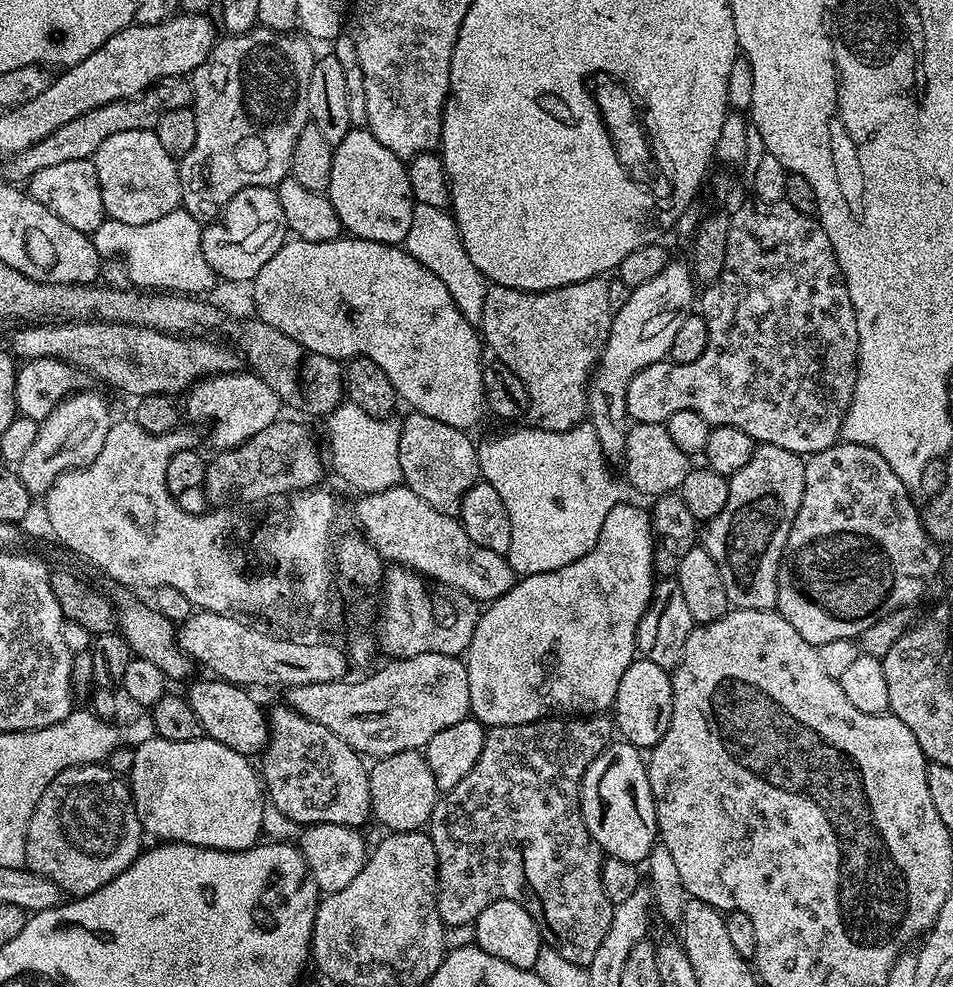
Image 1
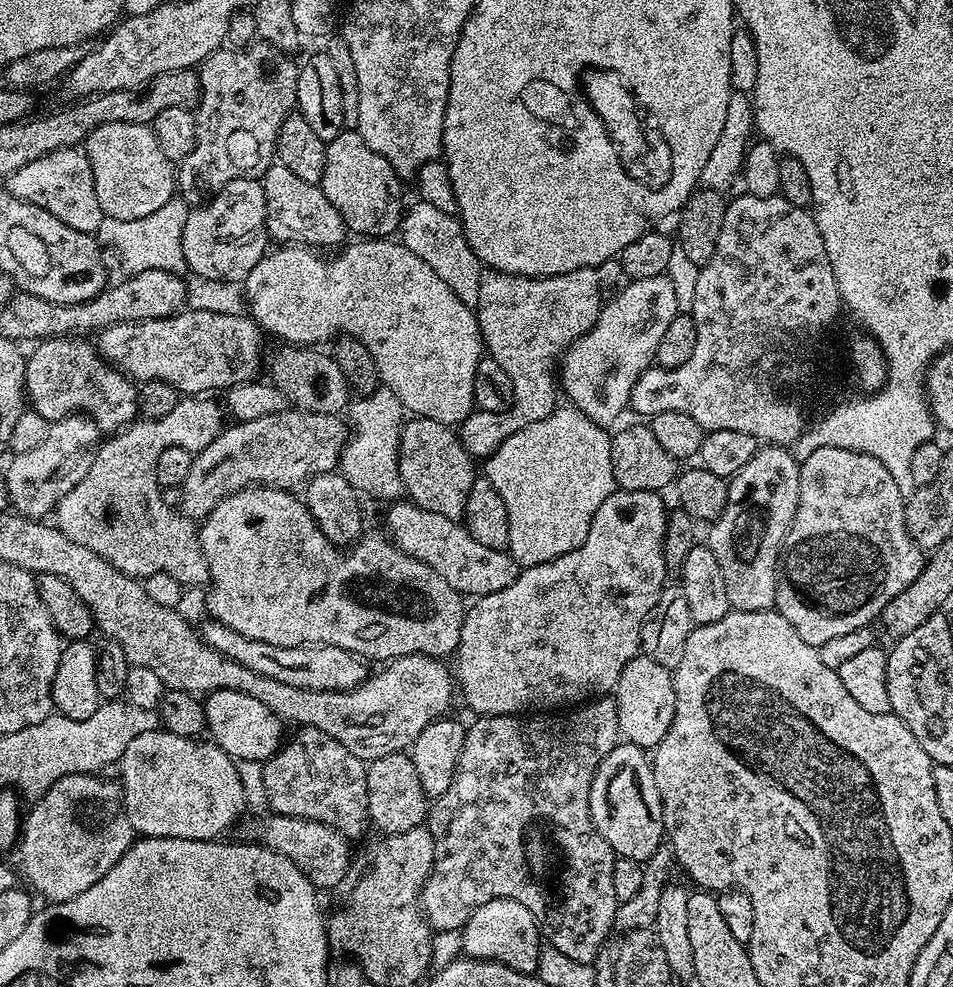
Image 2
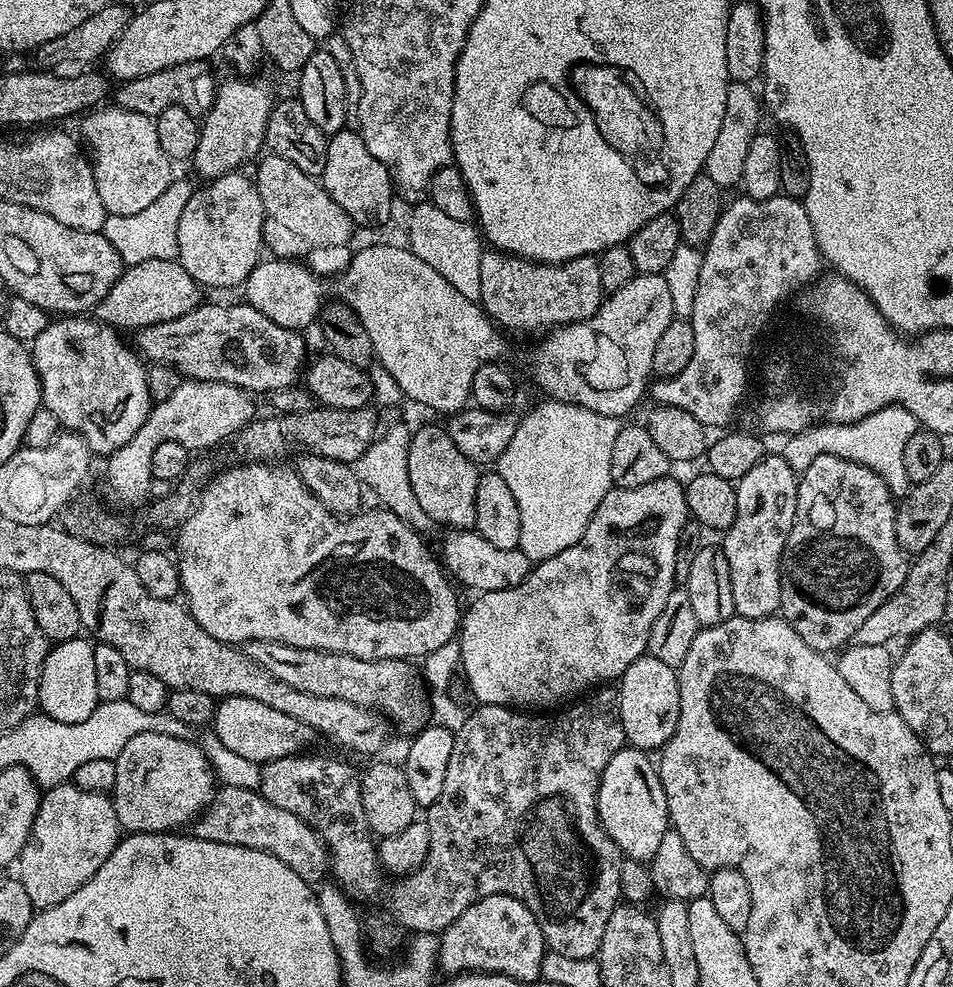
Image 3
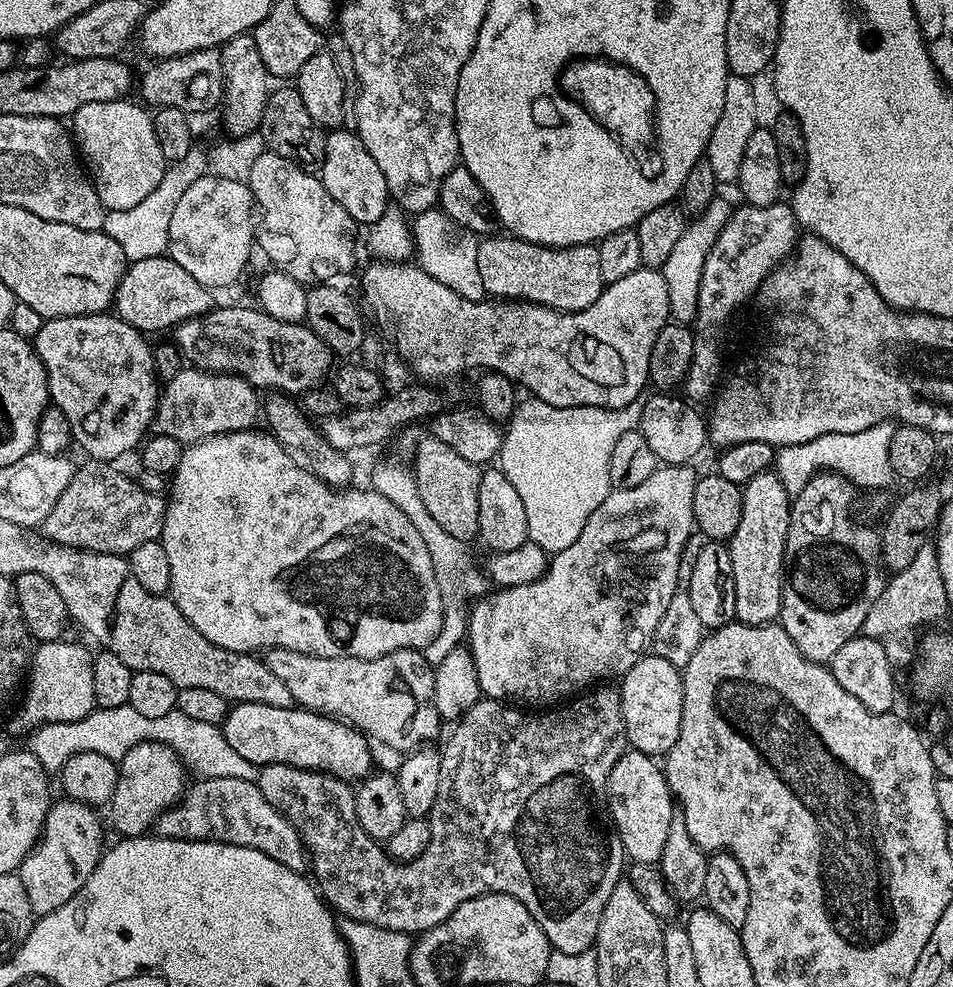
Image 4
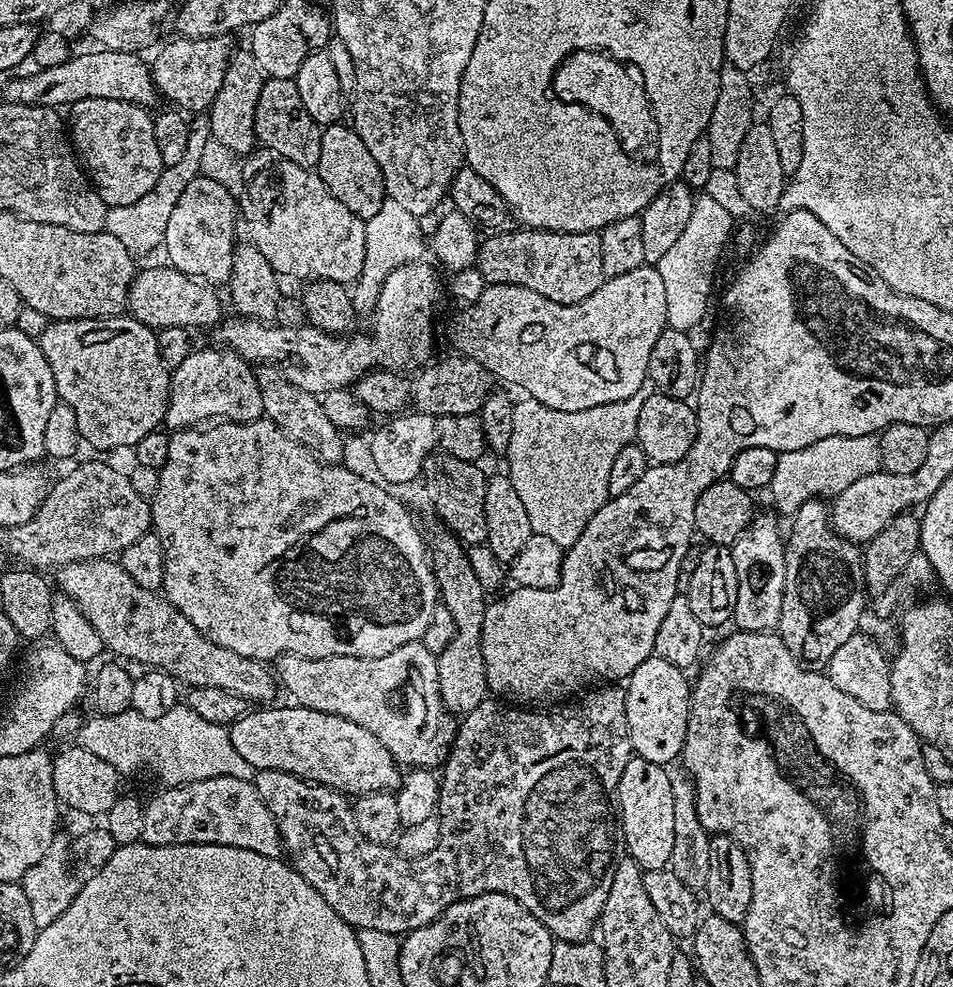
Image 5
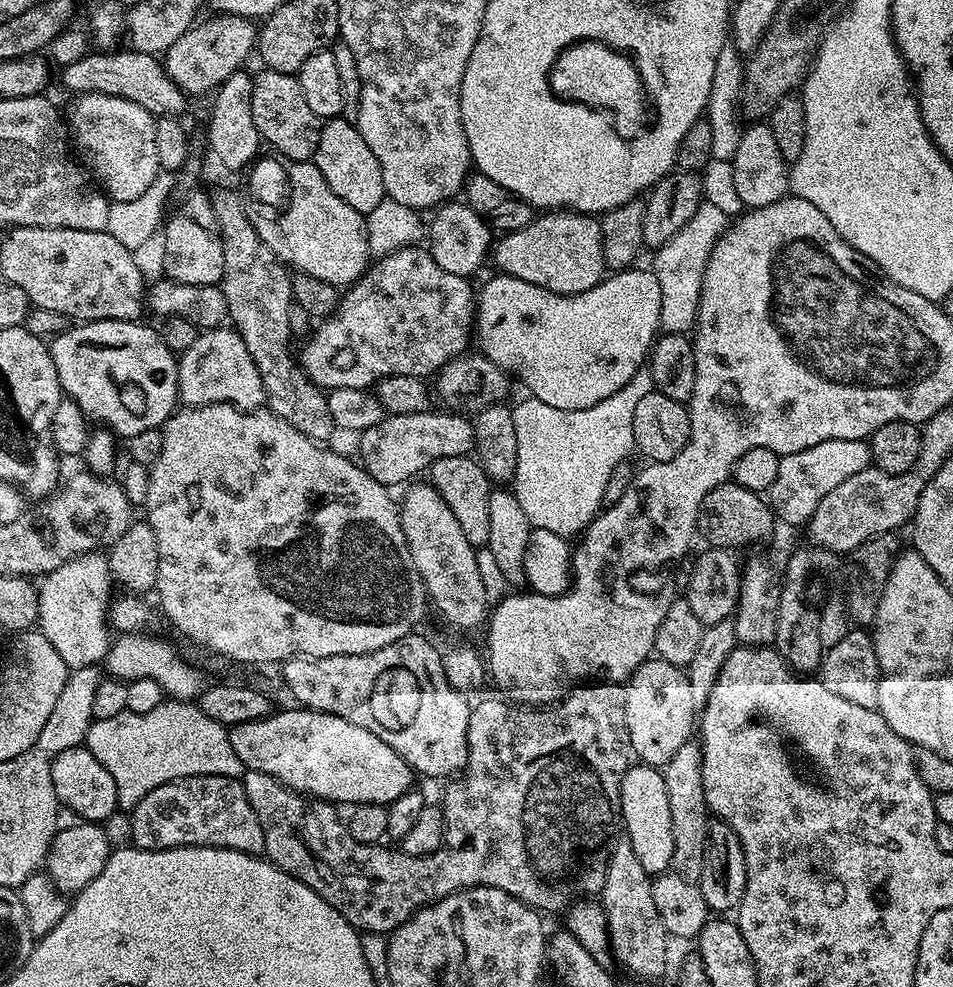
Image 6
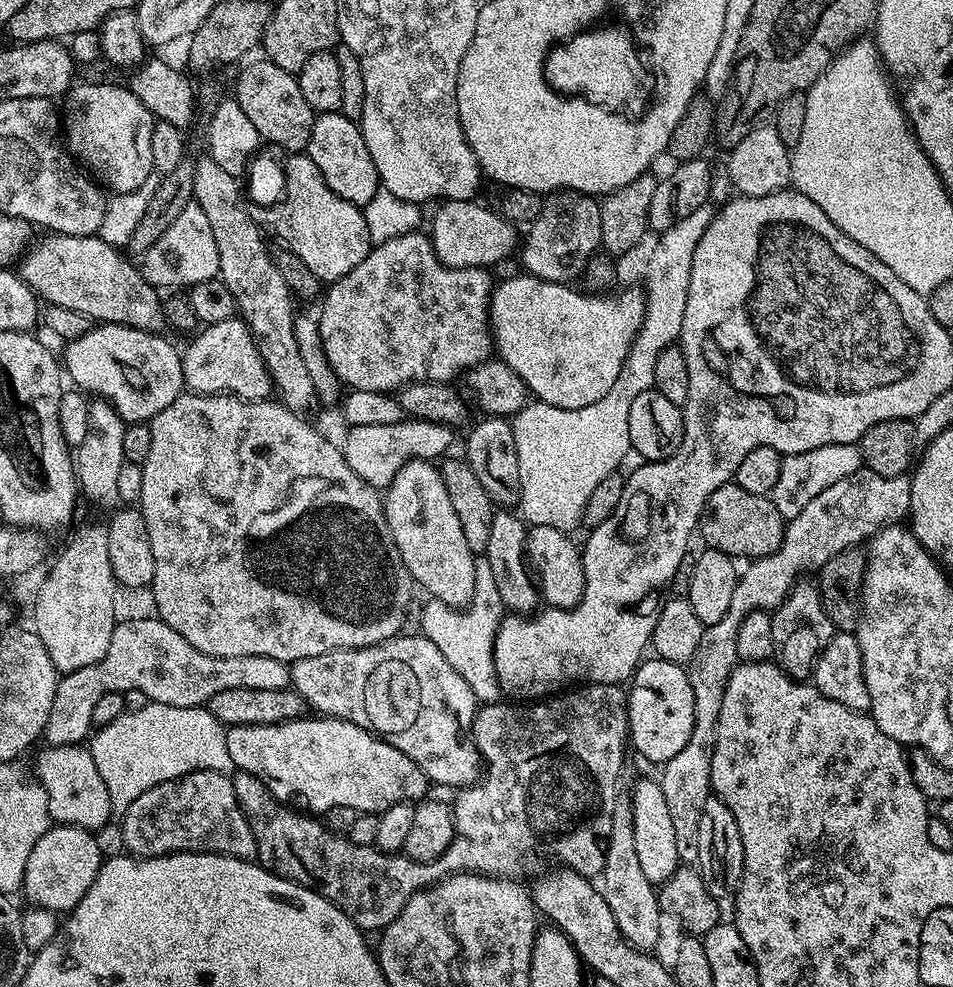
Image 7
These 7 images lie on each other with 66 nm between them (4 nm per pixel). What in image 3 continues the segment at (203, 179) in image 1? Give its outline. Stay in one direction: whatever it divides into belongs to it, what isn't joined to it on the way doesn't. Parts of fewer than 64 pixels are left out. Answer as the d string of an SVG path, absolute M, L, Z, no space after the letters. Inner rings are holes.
M256 78L232 79L236 80L219 81L216 100L200 124L198 146L190 161L191 167L196 167L197 174L208 182L243 169L240 167L247 160L255 161L261 155L266 144L264 136L274 105L271 86L264 80L252 80Z

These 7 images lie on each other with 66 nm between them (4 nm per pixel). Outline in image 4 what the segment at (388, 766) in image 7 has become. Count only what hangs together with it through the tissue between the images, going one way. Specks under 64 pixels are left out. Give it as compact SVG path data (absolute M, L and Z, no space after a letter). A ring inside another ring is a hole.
M258 702L233 703L229 707L228 715L224 717L222 727L226 742L230 742L230 746L234 750L238 750L238 754L242 754L242 758L246 758L246 762L257 766L285 764L295 768L305 768L311 772L329 772L330 775L337 776L339 780L349 782L363 780L374 768L372 752L368 749L370 740L365 733L339 718L318 712L309 712L308 709L299 706L283 708L282 706L266 706Z

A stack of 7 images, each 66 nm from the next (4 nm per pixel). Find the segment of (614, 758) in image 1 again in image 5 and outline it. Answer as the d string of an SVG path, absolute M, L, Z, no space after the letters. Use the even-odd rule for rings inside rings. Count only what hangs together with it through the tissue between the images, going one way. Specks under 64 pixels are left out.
M633 755L618 778L614 797L618 809L618 832L627 855L638 862L645 872L668 868L670 854L674 854L674 794L670 791L672 776L662 764L646 762L646 758Z

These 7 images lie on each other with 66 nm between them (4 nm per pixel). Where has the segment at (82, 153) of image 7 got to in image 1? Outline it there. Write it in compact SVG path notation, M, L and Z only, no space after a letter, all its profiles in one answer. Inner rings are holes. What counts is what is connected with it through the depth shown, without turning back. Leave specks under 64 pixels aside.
M122 130L118 134L110 134L110 138L106 138L102 146L98 146L94 163L107 219L142 226L181 207L180 170L177 157L166 154L166 149L162 147L162 142L158 142L155 131Z

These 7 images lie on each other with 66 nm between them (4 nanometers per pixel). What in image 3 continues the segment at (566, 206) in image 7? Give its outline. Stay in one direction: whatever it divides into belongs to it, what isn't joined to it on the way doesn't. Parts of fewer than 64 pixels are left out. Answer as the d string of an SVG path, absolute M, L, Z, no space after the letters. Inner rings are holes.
M484 250L478 274L482 278L478 303L504 330L536 332L539 328L551 330L561 324L588 320L606 299L596 256L574 258L564 264L537 264L499 250Z

